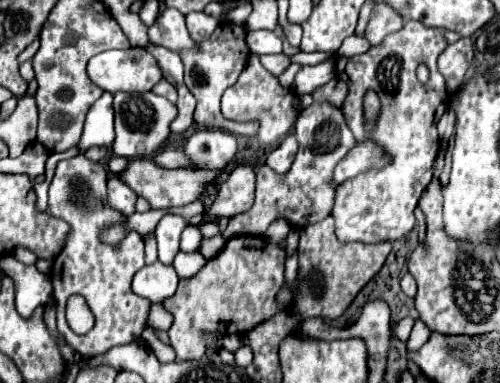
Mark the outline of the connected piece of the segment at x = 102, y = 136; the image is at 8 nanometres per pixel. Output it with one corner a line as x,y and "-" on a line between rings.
104,91
102,97
92,105
86,117
84,133
78,143
84,153
88,147
110,147
114,139
114,111
112,111
112,93

